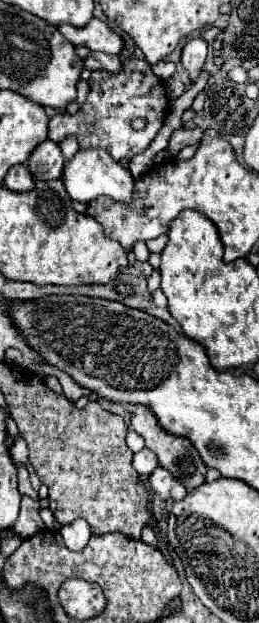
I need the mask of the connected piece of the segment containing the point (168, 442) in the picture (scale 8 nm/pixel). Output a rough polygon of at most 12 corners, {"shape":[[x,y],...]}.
{"shape":[[137,406],[131,428],[185,488],[205,482],[207,466],[187,438],[167,434]]}

